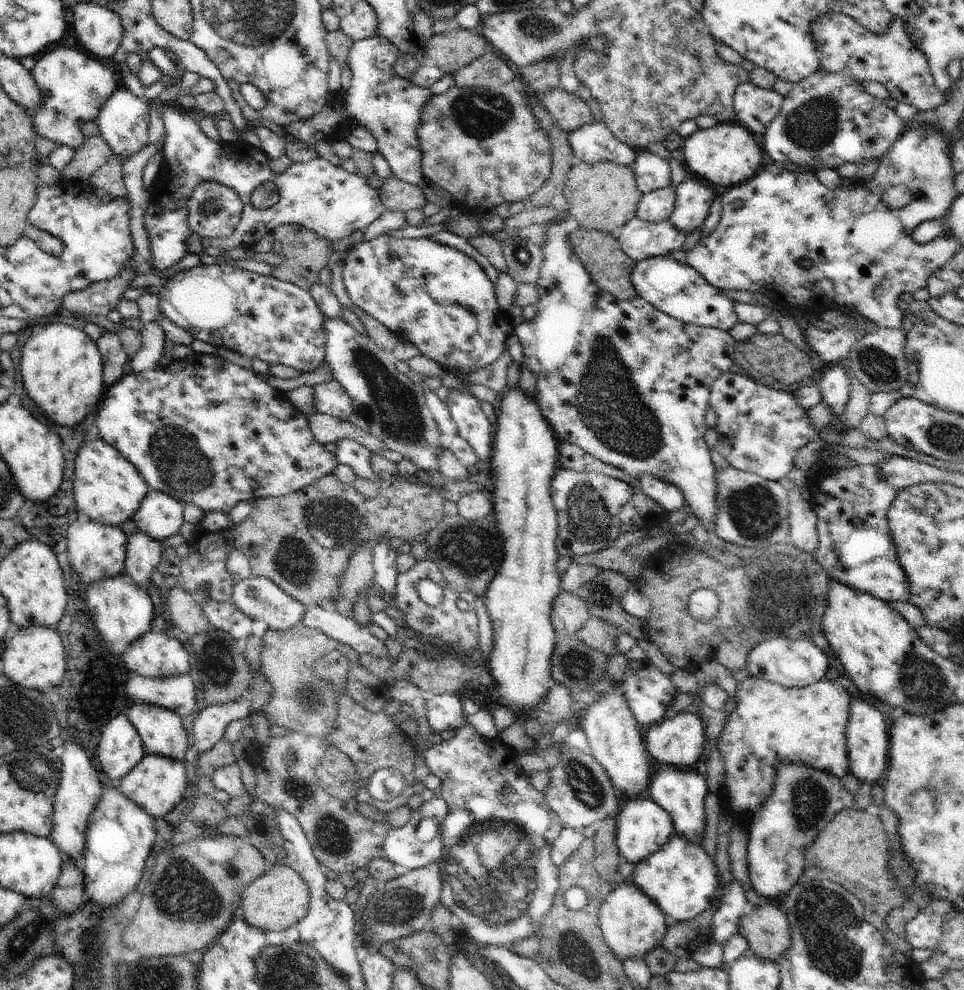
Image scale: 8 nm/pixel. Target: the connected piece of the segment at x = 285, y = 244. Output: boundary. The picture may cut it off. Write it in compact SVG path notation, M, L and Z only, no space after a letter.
M299 225L278 226L273 231L273 237L281 245L279 251L283 252L286 258L280 265L274 267L270 275L308 291L319 282L320 271L328 265L332 254L331 243L327 239L318 237L312 230Z

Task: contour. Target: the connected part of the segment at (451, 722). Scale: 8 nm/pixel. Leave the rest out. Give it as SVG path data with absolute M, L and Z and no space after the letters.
M431 694L427 697L427 701L426 718L432 731L441 733L445 730L458 730L467 724L470 725L465 719L461 698L458 694Z

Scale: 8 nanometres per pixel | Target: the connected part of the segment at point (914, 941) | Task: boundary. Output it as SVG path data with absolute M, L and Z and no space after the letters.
M921 911L913 920L908 922L905 938L912 949L935 950L942 939L942 928L945 922L945 917Z

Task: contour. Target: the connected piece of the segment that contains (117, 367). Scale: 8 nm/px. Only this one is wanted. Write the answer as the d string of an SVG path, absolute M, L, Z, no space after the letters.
M106 332L97 340L97 348L103 361L103 380L106 388L112 387L127 373L128 354L117 334Z

